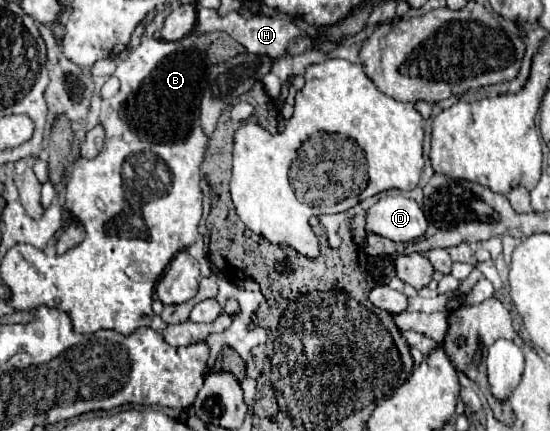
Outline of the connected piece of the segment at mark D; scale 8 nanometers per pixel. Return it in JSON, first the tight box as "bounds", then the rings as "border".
{"bounds":[367,196,427,242],"border":[[[385,196],[367,212],[367,232],[385,236],[393,242],[411,242],[423,236],[427,220],[413,198]]]}

